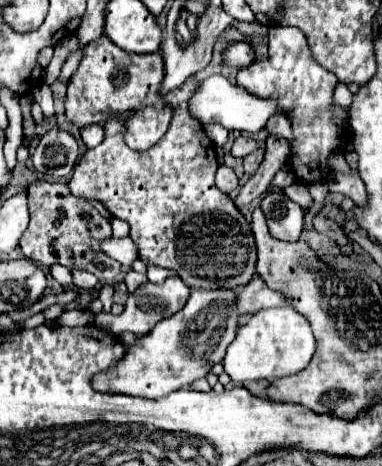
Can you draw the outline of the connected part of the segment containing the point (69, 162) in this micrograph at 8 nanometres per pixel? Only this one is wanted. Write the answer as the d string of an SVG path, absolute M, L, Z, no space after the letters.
M52 129L40 137L32 155L34 169L46 177L64 179L72 173L78 159L76 139L62 129Z

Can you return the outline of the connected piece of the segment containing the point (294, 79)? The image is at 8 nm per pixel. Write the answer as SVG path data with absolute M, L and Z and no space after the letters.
M270 27L268 59L240 69L236 81L252 95L276 101L278 113L284 113L290 119L294 137L288 141L288 167L292 169L296 179L306 185L326 181L330 175L330 155L342 149L350 137L348 109L334 105L334 89L338 85L338 79L336 75L314 63L302 31L296 27Z

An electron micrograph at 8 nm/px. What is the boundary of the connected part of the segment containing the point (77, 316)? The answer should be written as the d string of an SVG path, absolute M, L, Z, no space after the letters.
M66 309L58 319L56 325L68 325L68 327L82 327L82 325L90 325L94 321L92 313L86 313L82 309Z

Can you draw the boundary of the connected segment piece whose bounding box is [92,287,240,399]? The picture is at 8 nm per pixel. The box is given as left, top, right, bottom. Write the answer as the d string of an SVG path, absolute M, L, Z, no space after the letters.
M192 289L188 303L176 315L160 321L150 333L128 347L124 359L112 371L98 373L92 379L96 391L126 393L146 399L160 399L176 389L188 387L192 381L204 377L212 365L224 359L226 347L234 341L238 331L236 295L238 289Z

